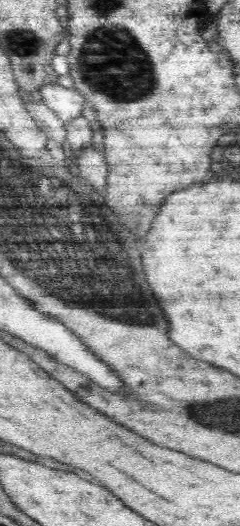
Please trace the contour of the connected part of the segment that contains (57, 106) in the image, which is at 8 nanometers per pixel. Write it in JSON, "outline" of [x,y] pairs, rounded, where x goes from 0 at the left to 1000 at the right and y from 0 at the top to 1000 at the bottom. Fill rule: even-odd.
{"outline":[[[204,156],[167,165],[154,184],[221,211],[267,234],[308,222],[342,222],[350,211],[350,183],[313,169],[275,167],[250,160]]]}

